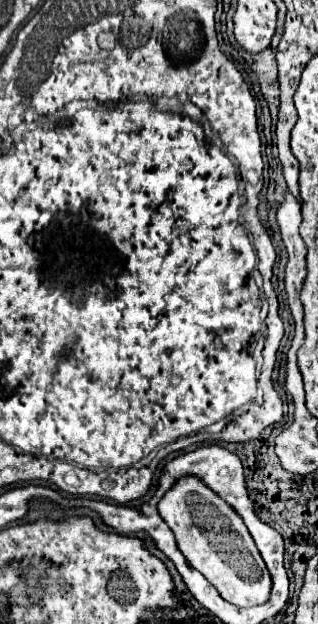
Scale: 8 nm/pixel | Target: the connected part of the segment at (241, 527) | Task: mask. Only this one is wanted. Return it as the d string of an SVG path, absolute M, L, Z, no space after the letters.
M181 478L161 498L159 514L173 530L177 548L185 560L199 570L227 602L235 606L259 606L269 600L271 576L247 526L233 508L229 508L197 478Z

